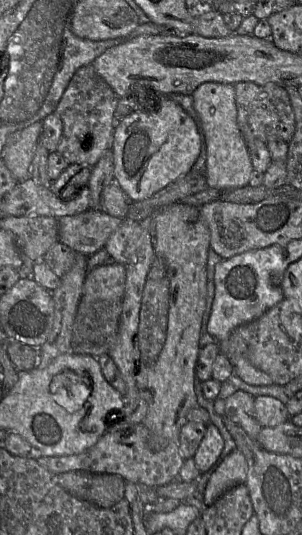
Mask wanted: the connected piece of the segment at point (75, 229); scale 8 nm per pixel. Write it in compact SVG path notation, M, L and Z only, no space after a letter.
M88 209L58 221L58 240L77 253L91 256L104 248L109 237L123 222L103 210Z

